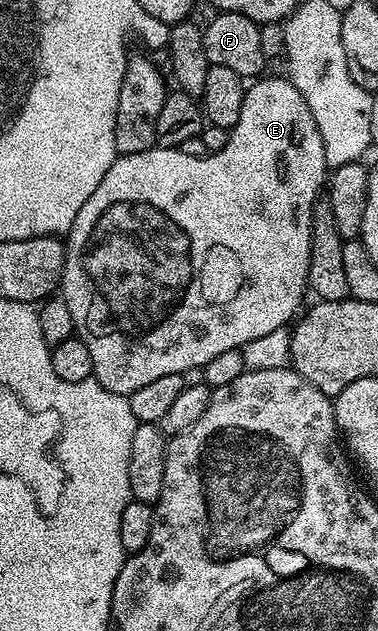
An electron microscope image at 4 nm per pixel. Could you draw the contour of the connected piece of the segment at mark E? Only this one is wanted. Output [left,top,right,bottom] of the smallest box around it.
[61,77,329,396]

